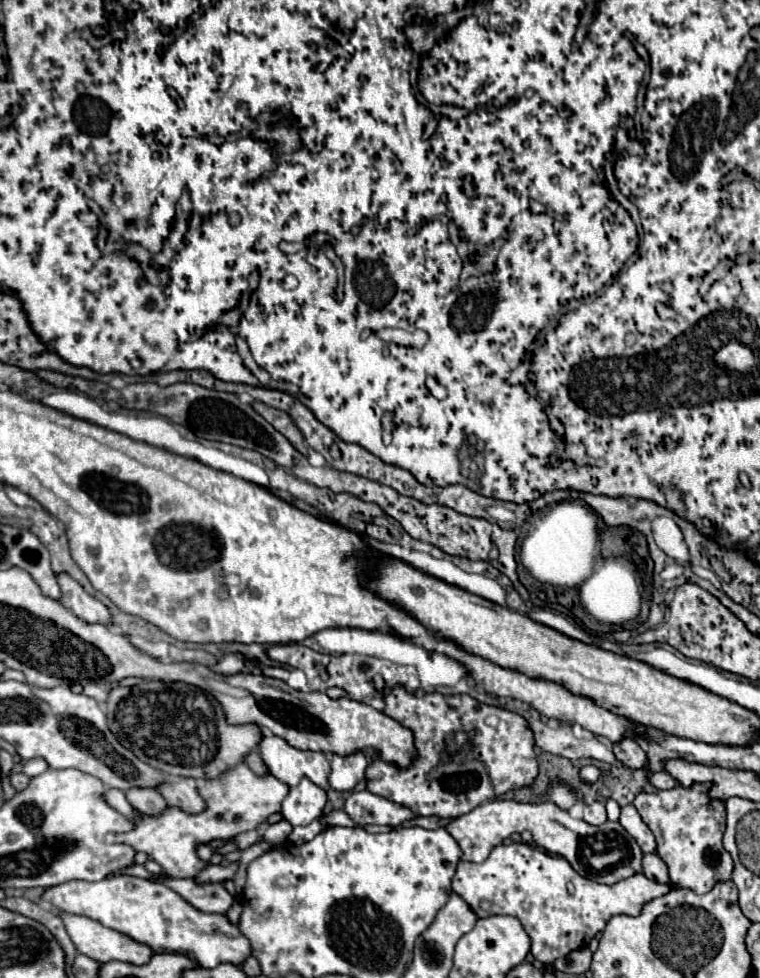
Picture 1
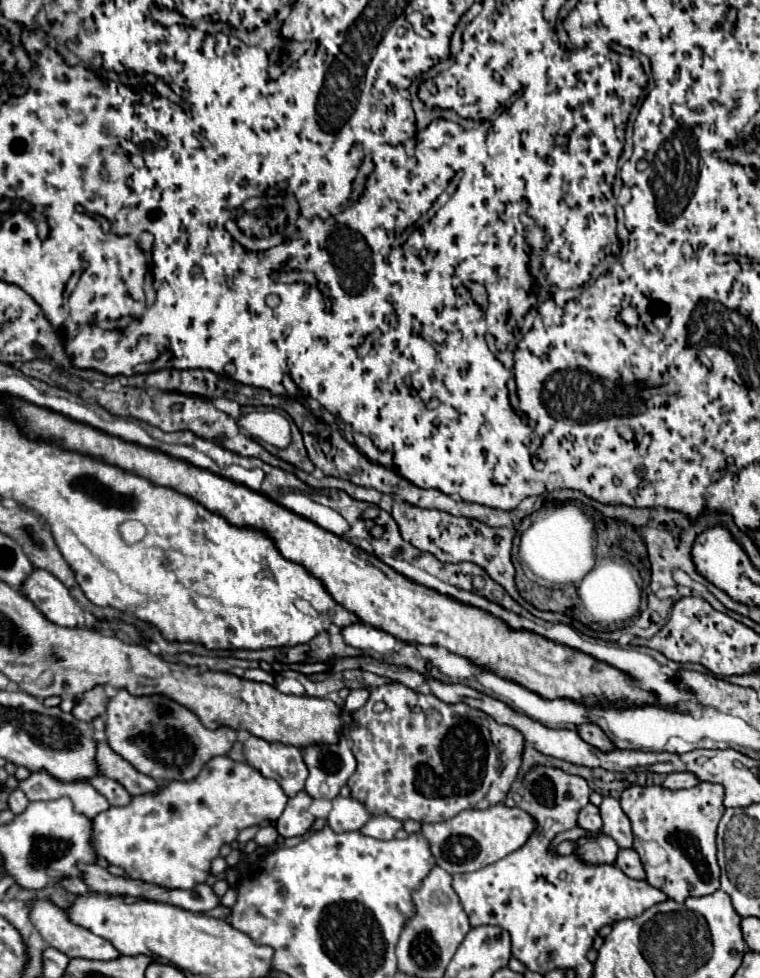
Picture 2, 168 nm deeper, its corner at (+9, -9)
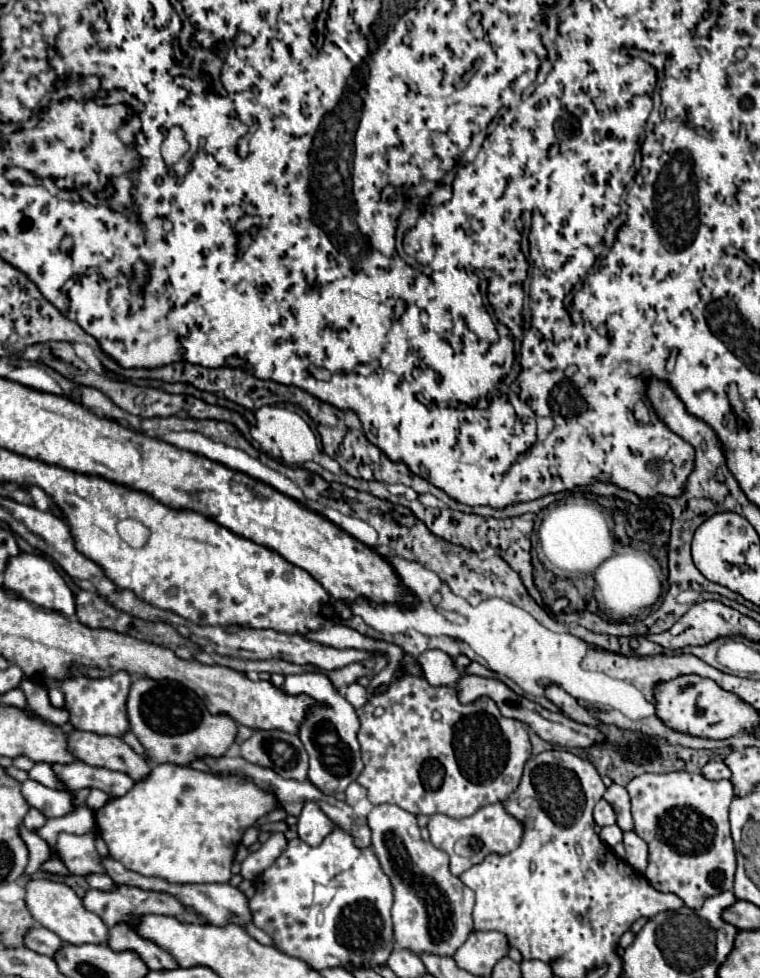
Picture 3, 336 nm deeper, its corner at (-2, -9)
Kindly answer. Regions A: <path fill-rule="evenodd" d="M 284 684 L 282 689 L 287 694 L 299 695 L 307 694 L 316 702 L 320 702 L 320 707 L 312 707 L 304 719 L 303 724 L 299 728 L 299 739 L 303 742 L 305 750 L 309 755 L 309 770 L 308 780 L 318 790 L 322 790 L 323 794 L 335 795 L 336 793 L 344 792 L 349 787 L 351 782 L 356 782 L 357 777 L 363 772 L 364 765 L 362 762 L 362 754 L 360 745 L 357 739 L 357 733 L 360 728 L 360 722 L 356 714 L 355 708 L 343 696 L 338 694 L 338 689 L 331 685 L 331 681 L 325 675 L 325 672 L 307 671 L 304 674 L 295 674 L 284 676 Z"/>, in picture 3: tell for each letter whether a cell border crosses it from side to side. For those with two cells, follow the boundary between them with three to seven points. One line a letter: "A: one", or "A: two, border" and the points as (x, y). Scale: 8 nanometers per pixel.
A: one

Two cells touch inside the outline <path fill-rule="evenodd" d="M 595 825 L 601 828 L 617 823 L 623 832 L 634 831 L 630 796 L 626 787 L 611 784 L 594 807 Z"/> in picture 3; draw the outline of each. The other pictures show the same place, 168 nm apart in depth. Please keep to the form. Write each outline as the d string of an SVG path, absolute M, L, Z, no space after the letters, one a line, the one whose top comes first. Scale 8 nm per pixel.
M611 784L606 788L602 799L607 800L616 815L616 823L623 832L634 831L635 825L631 813L630 796L626 787Z
M601 799L597 802L593 811L593 819L595 825L600 826L601 828L616 823L615 811L613 811L613 807L611 807L607 800Z

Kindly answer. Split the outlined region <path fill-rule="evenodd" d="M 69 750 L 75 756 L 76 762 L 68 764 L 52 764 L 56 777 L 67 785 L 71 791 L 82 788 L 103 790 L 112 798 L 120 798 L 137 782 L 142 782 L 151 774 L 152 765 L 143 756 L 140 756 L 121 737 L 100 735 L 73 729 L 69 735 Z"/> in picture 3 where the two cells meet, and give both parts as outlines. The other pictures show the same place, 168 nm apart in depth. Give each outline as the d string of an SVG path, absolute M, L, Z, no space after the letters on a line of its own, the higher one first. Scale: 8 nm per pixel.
M73 729L68 746L76 760L89 766L123 772L135 783L151 774L152 765L121 737Z
M79 760L65 765L52 764L52 770L55 770L56 777L59 777L71 791L95 788L103 790L103 793L107 793L111 799L127 794L127 791L136 784L123 772L89 766Z

